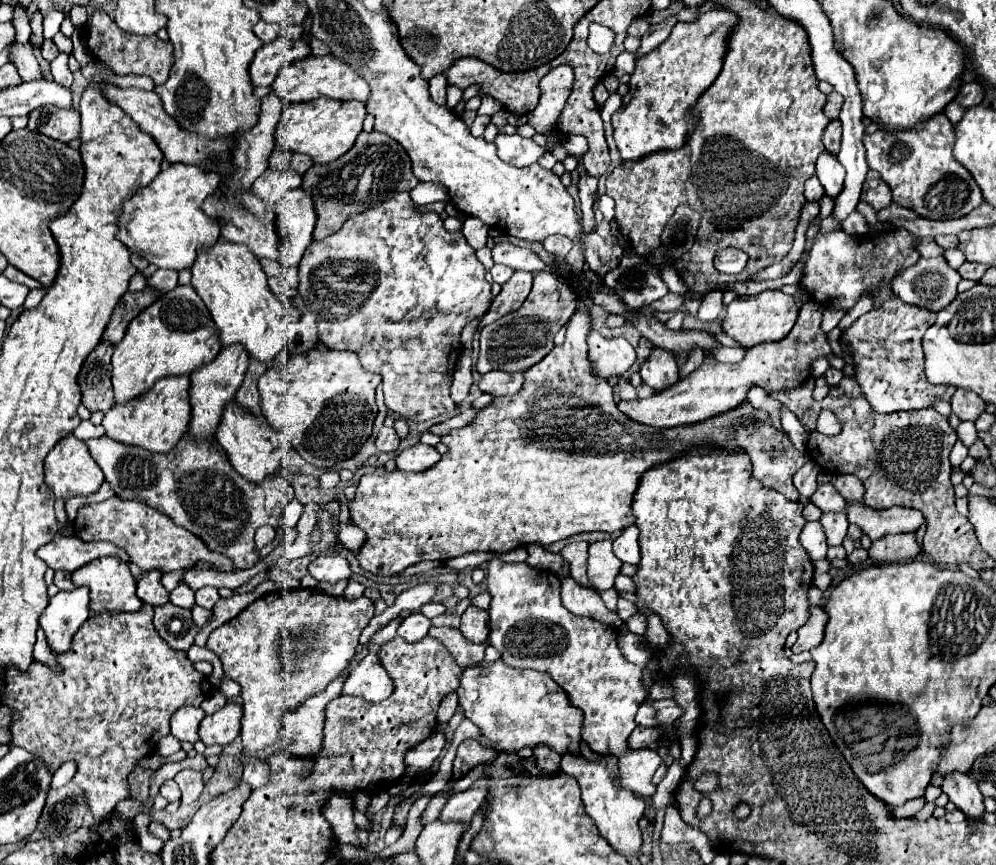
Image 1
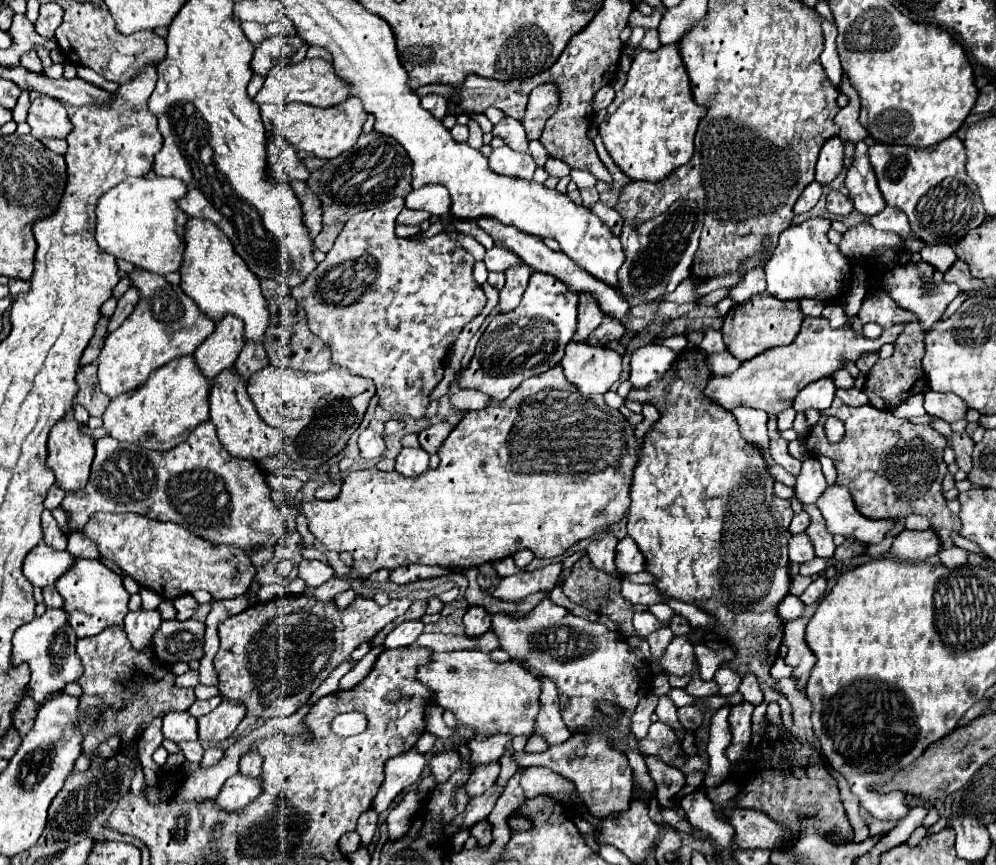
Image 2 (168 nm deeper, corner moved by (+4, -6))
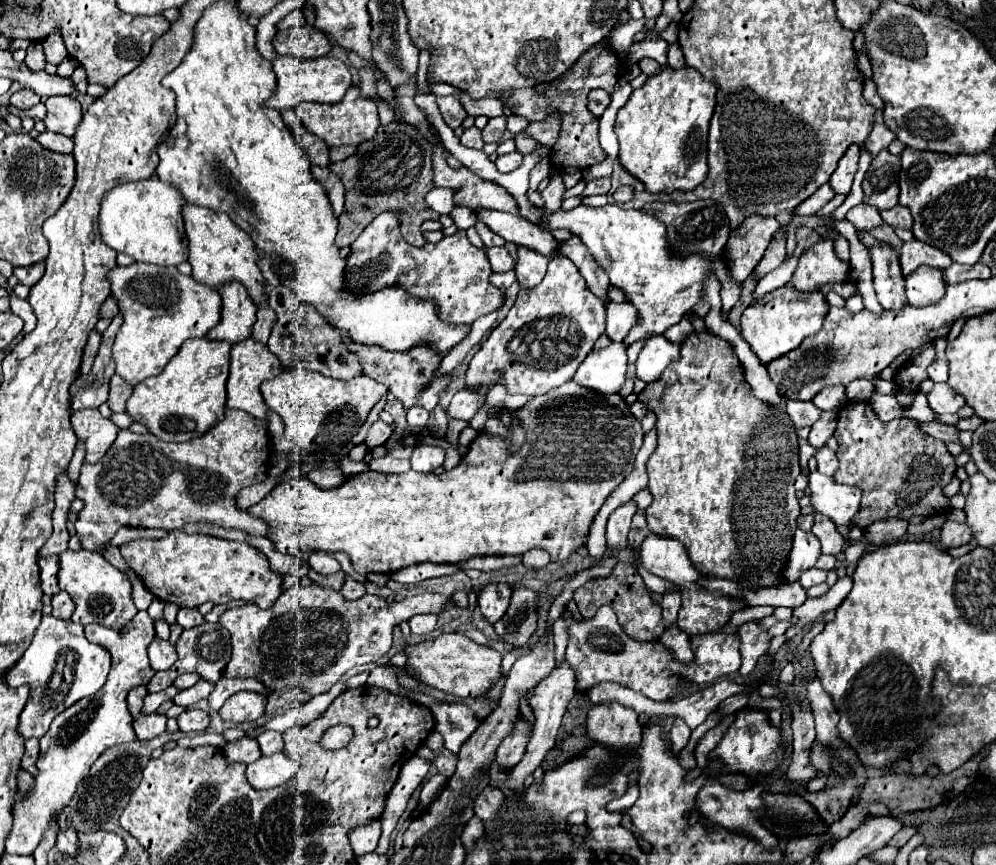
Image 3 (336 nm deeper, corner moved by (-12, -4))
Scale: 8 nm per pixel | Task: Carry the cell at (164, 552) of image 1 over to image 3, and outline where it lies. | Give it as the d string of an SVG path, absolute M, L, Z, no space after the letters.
M170 530L164 538L136 538L120 546L126 564L140 576L144 586L160 600L178 606L200 606L208 600L226 604L230 600L252 600L260 608L270 608L282 594L282 576L274 574L268 558L246 542L224 540L208 534L186 534Z

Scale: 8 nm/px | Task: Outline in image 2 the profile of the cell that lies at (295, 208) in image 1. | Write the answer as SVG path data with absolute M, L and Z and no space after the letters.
M292 180L290 182L298 200L302 202L302 210L304 210L304 222L310 230L310 236L318 236L320 234L320 228L322 228L322 206L320 206L320 200L318 196L306 186L306 182L302 180Z

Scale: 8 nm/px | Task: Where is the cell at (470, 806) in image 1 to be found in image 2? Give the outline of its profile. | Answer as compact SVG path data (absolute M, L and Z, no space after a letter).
M488 762L488 764L476 766L470 780L466 782L466 794L470 798L474 798L476 794L482 794L484 790L488 790L488 786L492 786L492 782L496 782L498 774L500 774L498 762Z

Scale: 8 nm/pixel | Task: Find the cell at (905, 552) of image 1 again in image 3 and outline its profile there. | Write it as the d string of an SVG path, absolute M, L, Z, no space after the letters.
M946 522L940 530L940 548L942 550L950 550L950 548L958 548L962 544L968 544L972 540L972 532L968 528L968 524L958 524L958 522Z

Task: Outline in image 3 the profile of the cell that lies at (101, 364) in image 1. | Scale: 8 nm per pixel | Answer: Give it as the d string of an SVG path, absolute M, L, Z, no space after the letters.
M114 374L110 380L110 394L106 404L110 406L112 412L124 412L124 404L130 394L132 394L132 386L126 384L118 374Z

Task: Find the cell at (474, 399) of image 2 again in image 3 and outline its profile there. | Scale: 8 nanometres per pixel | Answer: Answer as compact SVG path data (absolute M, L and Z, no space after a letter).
M464 388L458 394L454 394L446 412L448 412L448 416L452 416L456 420L466 420L468 422L476 414L476 410L480 408L482 402L484 402L484 396L480 396L480 392Z

